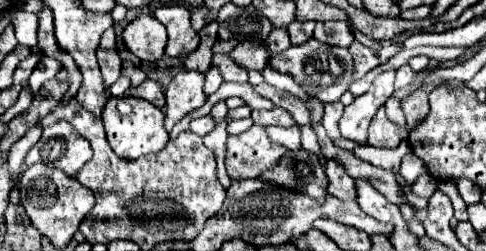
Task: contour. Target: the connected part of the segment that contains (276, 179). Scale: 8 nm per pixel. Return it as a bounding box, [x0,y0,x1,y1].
[257,148,329,204]

